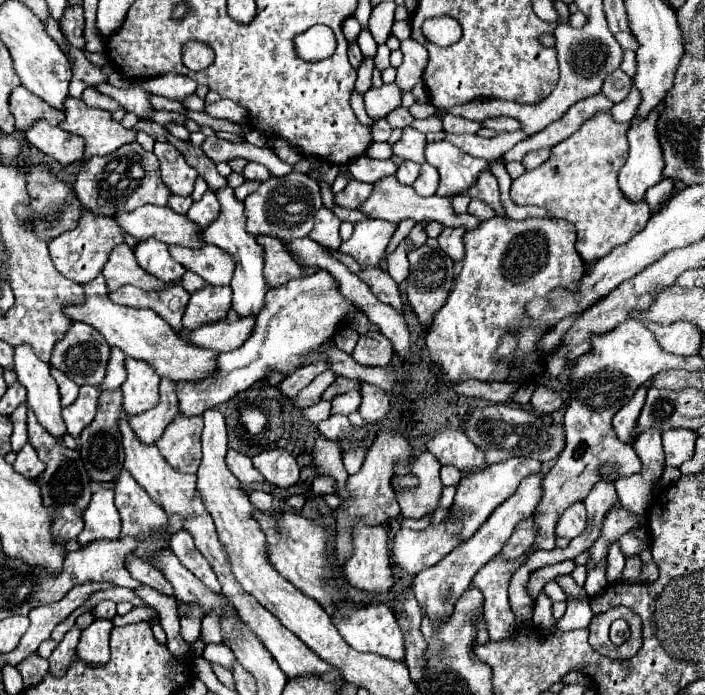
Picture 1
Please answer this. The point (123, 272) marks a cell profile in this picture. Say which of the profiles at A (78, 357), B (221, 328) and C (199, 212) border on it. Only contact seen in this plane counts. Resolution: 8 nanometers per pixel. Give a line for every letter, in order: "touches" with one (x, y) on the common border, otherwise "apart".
A: apart
B: apart
C: apart

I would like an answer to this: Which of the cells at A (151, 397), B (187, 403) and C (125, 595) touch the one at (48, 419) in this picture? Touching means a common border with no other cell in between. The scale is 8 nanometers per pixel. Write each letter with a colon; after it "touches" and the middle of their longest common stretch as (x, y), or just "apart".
A: apart
B: apart
C: apart

